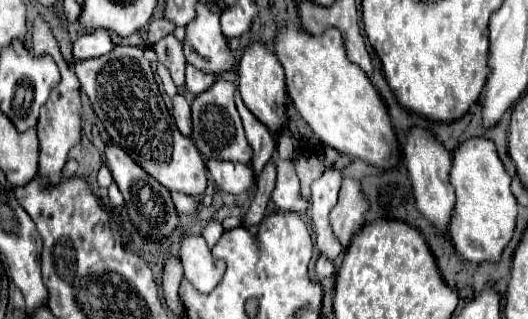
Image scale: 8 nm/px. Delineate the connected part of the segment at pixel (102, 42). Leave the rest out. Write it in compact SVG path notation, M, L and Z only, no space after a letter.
M97 28L91 34L83 34L73 42L73 58L83 60L83 58L99 58L109 52L113 52L115 44L111 40L109 30Z

